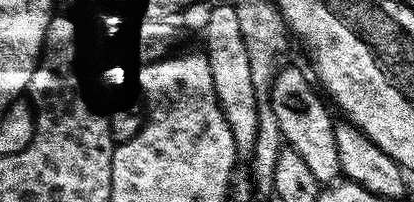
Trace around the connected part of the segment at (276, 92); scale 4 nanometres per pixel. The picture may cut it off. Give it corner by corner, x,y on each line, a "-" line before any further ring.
288,65
278,69
271,90
271,108
279,123
281,140
288,148
299,153
300,158
307,163
308,170
315,175
315,179
321,183
336,182
342,176
342,171
339,150
335,147
335,117
329,114
330,106
315,88
314,82
305,78
303,70

